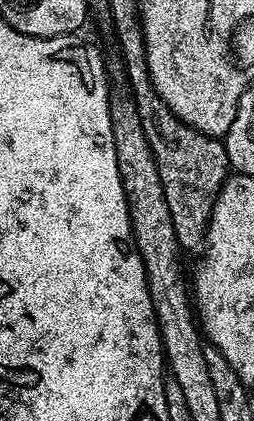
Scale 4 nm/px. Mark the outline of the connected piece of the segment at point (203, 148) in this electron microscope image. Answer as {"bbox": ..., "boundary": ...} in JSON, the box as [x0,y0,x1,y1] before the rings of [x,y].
{"bbox":[126,70,230,250],"boundary":[[[149,70],[126,71],[126,84],[140,111],[140,121],[144,123],[144,133],[158,168],[175,242],[181,250],[200,249],[205,242],[215,201],[230,169],[226,146],[219,138],[209,137],[185,125],[155,89]]]}

